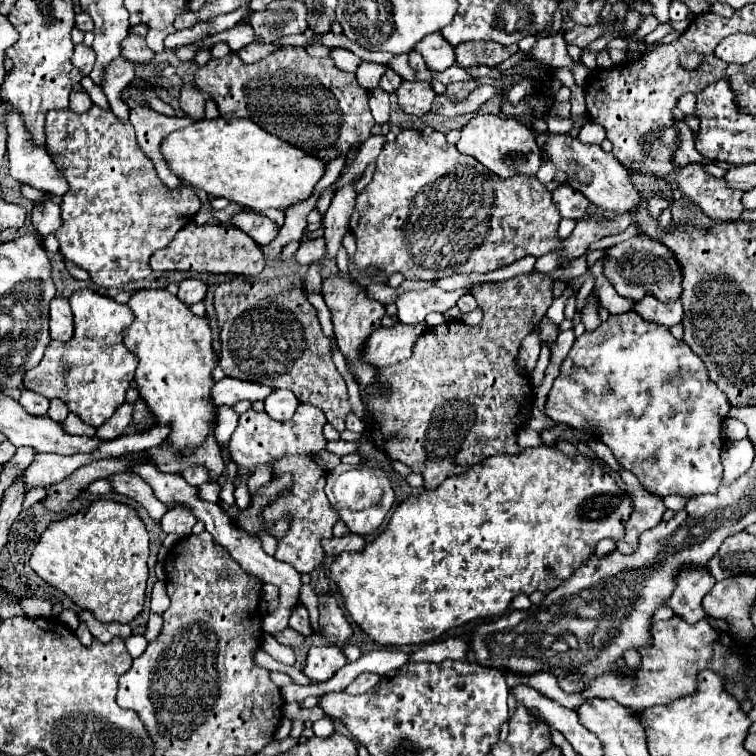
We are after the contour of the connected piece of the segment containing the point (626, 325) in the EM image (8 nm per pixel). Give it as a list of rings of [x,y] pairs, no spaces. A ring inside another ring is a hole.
[[[634,312],[610,316],[594,332],[576,338],[546,400],[546,414],[556,424],[566,422],[572,428],[588,430],[612,450],[626,470],[634,472],[644,486],[662,498],[668,494],[690,498],[718,490],[722,482],[722,422],[728,410],[726,394],[710,382],[704,362],[690,346],[676,340],[670,328],[646,322]]]

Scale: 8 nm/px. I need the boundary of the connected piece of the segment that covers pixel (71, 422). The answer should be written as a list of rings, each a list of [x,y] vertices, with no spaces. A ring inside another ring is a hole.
[[[68,414],[68,418],[64,420],[64,428],[66,430],[70,430],[72,434],[84,434],[84,436],[96,436],[96,428],[94,426],[88,426],[88,424],[84,424],[82,420],[80,420],[80,416],[78,414]]]

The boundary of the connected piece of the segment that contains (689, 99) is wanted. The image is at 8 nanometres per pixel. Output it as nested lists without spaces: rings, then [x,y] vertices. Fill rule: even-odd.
[[[688,92],[688,94],[684,94],[684,96],[678,98],[678,108],[680,108],[684,114],[688,114],[688,116],[694,112],[694,104],[696,104],[696,96],[694,96],[692,92]]]

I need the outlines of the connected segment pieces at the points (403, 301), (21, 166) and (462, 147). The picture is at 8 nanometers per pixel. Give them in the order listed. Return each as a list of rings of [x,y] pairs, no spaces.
[[[436,286],[428,288],[428,290],[420,290],[420,292],[406,292],[406,294],[398,296],[398,300],[396,300],[398,318],[404,324],[422,324],[430,312],[444,314],[446,310],[450,310],[462,294],[466,294],[466,290],[446,292]]]
[[[8,108],[8,156],[10,156],[10,176],[18,182],[30,184],[38,190],[48,190],[56,196],[64,196],[68,190],[66,178],[58,176],[54,162],[46,148],[32,144],[28,130],[22,124],[22,118]]]
[[[490,114],[476,116],[462,128],[462,136],[456,148],[462,154],[474,156],[480,164],[484,164],[500,178],[510,178],[516,174],[534,176],[542,166],[542,154],[540,154],[540,146],[536,144],[536,134],[528,126],[520,124],[516,118],[490,116]]]

